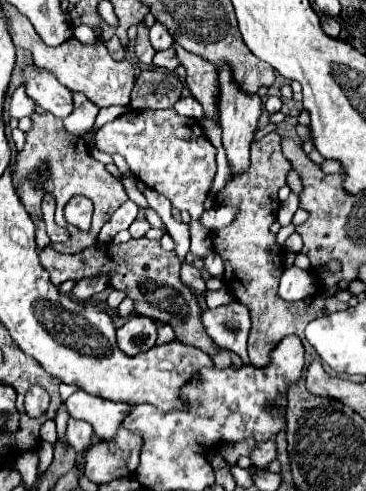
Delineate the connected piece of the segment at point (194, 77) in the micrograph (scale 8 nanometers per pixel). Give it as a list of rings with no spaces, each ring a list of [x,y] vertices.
[[[172,43],[172,47],[176,49],[176,57],[180,61],[180,65],[186,69],[186,85],[190,89],[190,93],[200,101],[200,105],[204,107],[204,115],[214,119],[216,109],[218,109],[218,77],[216,77],[216,69],[212,63],[202,61],[198,55],[184,51],[180,45]]]

